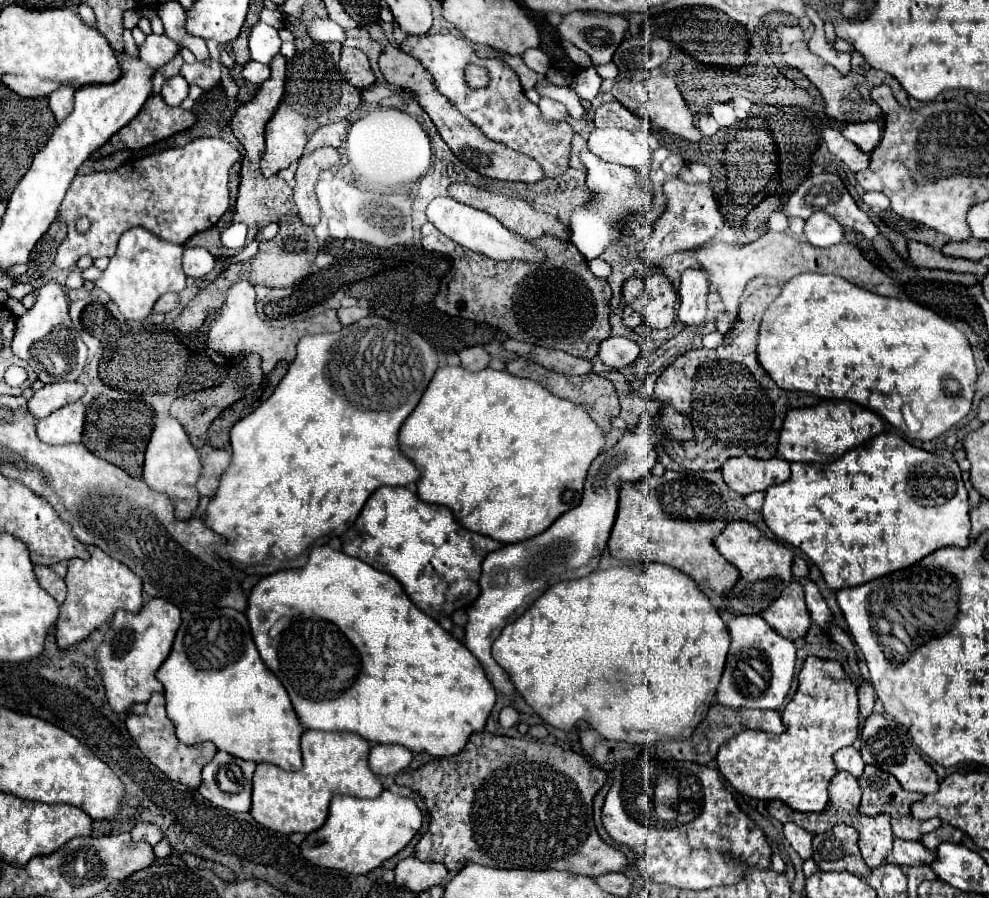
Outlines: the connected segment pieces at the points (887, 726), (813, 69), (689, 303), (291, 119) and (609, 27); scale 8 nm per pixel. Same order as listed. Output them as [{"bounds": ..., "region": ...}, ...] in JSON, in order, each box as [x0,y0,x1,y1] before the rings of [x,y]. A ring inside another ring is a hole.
[{"bounds":[862,714,938,794],"region":[[[872,714],[866,718],[864,728],[862,728],[862,758],[866,764],[878,766],[886,772],[890,772],[892,776],[896,776],[896,780],[902,784],[904,790],[908,792],[922,792],[922,794],[932,794],[938,790],[938,776],[932,770],[932,766],[920,756],[920,752],[912,746],[908,730],[900,724],[896,724],[888,714]]]},{"bounds":[788,42,882,122],"region":[[[796,42],[792,44],[792,48],[788,50],[788,58],[800,58],[800,64],[798,68],[802,70],[804,76],[808,76],[808,80],[822,92],[824,100],[826,100],[826,114],[834,120],[840,120],[840,122],[868,122],[868,120],[876,120],[882,116],[882,110],[876,102],[872,102],[870,98],[870,90],[872,90],[872,84],[868,84],[868,80],[874,78],[874,74],[866,74],[866,76],[860,76],[860,74],[848,74],[848,76],[842,76],[834,66],[826,64],[820,56],[812,54],[808,50],[808,44],[806,42]]]},{"bounds":[678,268,708,326],"region":[[[688,268],[682,272],[680,278],[680,308],[678,308],[678,318],[682,320],[684,326],[694,326],[702,324],[706,316],[706,298],[708,298],[708,272],[702,268]]]},{"bounds":[260,106,320,178],"region":[[[278,106],[266,124],[266,152],[260,162],[264,178],[278,174],[302,156],[308,138],[320,128],[320,118],[300,114],[296,106]]]},{"bounds":[558,12,628,64],"region":[[[594,12],[566,14],[558,26],[560,36],[584,50],[594,64],[608,64],[612,60],[626,30],[628,20],[624,16]]]}]

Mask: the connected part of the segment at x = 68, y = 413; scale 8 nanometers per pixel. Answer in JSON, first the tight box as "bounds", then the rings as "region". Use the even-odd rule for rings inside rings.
{"bounds":[36,400,86,444],"region":[[[78,400],[72,402],[50,416],[38,420],[36,434],[46,444],[72,444],[82,440],[82,428],[84,428],[84,414],[86,406]]]}

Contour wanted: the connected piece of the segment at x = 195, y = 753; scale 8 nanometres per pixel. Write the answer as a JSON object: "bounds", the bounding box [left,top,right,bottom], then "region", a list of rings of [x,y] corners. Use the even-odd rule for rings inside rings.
{"bounds":[126,694,216,788],"region":[[[152,694],[152,698],[148,700],[148,710],[144,716],[136,716],[130,714],[126,720],[128,732],[134,740],[134,744],[142,750],[144,758],[148,758],[158,770],[162,770],[168,778],[188,786],[188,788],[198,788],[202,778],[202,766],[208,764],[214,754],[216,754],[216,746],[212,742],[204,742],[204,744],[196,744],[196,746],[186,746],[182,744],[176,734],[172,732],[172,722],[166,716],[166,708],[164,708],[164,694]]]}

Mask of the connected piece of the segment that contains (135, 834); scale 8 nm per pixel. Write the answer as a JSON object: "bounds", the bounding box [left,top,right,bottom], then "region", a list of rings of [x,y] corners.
{"bounds":[130,822,164,846],"region":[[[140,822],[140,824],[136,824],[136,828],[132,828],[132,832],[130,832],[130,836],[132,836],[132,840],[134,842],[148,842],[150,846],[154,846],[154,844],[158,844],[164,836],[162,836],[162,832],[154,826],[154,824],[150,824],[150,822]]]}

